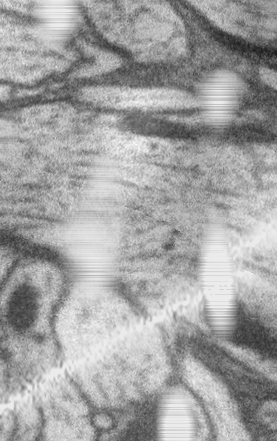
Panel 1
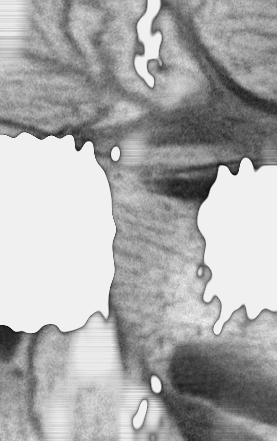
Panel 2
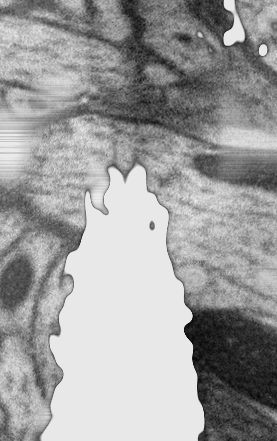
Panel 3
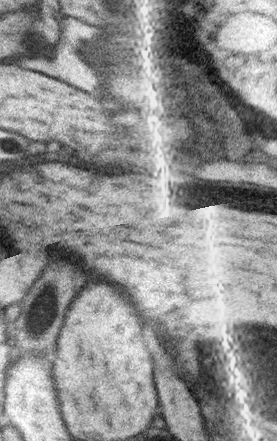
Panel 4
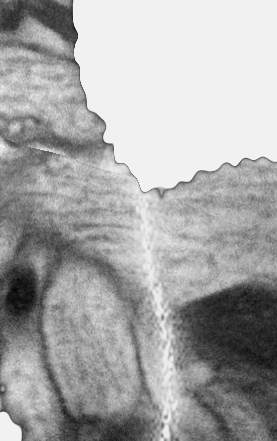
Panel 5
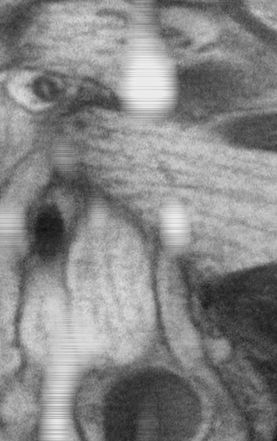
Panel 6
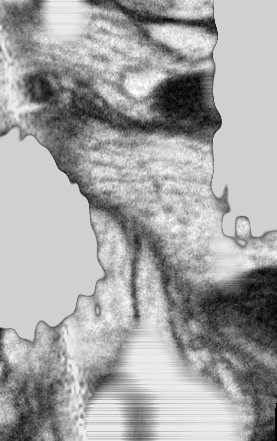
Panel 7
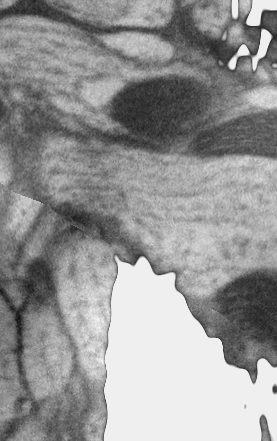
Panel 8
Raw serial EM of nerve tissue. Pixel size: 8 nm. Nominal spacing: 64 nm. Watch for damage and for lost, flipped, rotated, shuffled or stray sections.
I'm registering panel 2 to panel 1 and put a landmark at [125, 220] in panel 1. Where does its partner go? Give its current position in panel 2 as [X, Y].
[122, 257]

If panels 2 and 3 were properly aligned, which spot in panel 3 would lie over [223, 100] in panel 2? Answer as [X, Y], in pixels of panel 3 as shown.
[249, 79]

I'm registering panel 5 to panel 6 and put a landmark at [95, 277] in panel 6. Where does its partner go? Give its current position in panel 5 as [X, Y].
[71, 319]

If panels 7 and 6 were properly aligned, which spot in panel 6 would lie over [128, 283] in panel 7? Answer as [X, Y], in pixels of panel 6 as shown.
[148, 277]

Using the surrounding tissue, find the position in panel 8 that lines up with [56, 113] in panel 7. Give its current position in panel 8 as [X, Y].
[8, 131]

